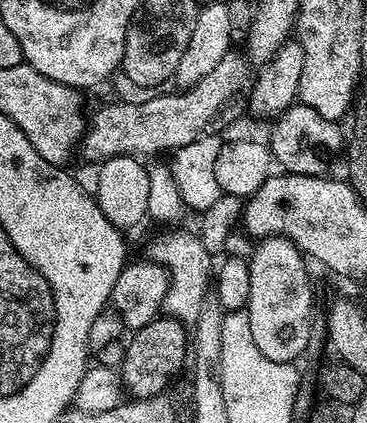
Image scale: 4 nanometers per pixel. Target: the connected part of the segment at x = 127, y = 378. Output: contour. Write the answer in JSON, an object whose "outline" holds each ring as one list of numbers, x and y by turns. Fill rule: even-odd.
{"outline":[[158,316,154,318,151,324,147,324,143,328,132,331,131,337,125,342,125,355,119,367,119,377,121,385,126,391,129,390,134,399,138,398,154,398,157,394,166,393,169,381,180,372,181,369,186,369,187,355,191,350,191,342,187,337,187,326,177,318,168,316]]}

